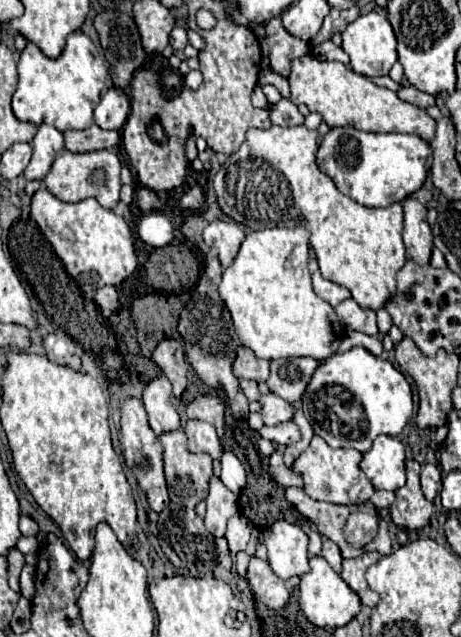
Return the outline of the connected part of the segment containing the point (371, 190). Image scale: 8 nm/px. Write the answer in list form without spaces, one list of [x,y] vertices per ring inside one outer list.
[[[343,126],[343,128],[331,128],[323,136],[317,150],[317,166],[335,182],[335,186],[343,194],[347,194],[355,202],[367,208],[381,208],[381,206],[389,206],[391,202],[405,200],[423,186],[425,176],[429,172],[427,168],[429,156],[431,156],[429,144],[415,134],[375,134],[375,132],[355,130],[353,126]]]

